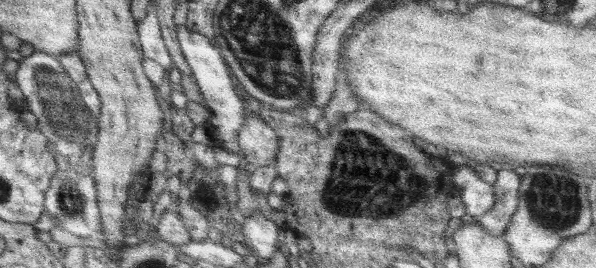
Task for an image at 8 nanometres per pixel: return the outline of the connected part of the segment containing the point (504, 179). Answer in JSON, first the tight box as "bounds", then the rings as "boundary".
{"bounds":[477,167,521,236],"boundary":[[[511,167],[497,171],[494,188],[494,207],[477,218],[477,222],[490,235],[502,236],[517,210],[521,176]]]}

